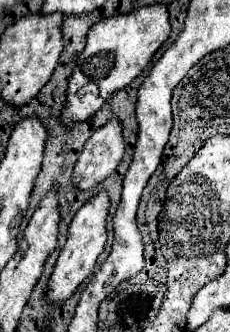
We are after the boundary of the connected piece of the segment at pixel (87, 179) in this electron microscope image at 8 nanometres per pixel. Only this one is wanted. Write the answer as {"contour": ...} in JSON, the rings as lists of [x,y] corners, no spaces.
{"contour":[[[108,121],[86,141],[74,167],[72,185],[78,191],[92,191],[108,175],[112,175],[124,155],[124,139],[120,121]]]}

